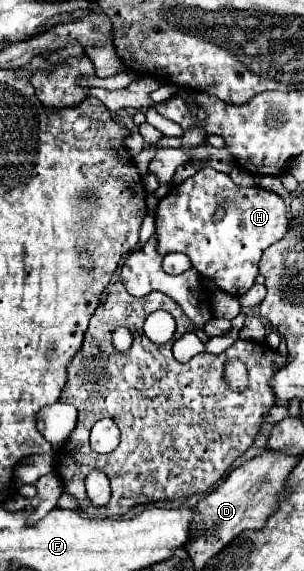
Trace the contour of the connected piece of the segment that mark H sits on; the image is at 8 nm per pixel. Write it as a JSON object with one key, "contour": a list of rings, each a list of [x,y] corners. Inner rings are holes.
{"contour":[[[209,166],[187,178],[183,184],[173,186],[171,192],[157,204],[157,252],[163,256],[169,252],[181,252],[189,256],[193,268],[201,276],[213,278],[215,284],[231,296],[243,296],[253,286],[255,276],[259,274],[259,260],[263,250],[279,242],[287,228],[287,206],[277,194],[269,194],[269,190],[263,188],[241,188],[227,174],[221,174]],[[219,206],[225,208],[225,216],[215,220],[213,216]]]}

